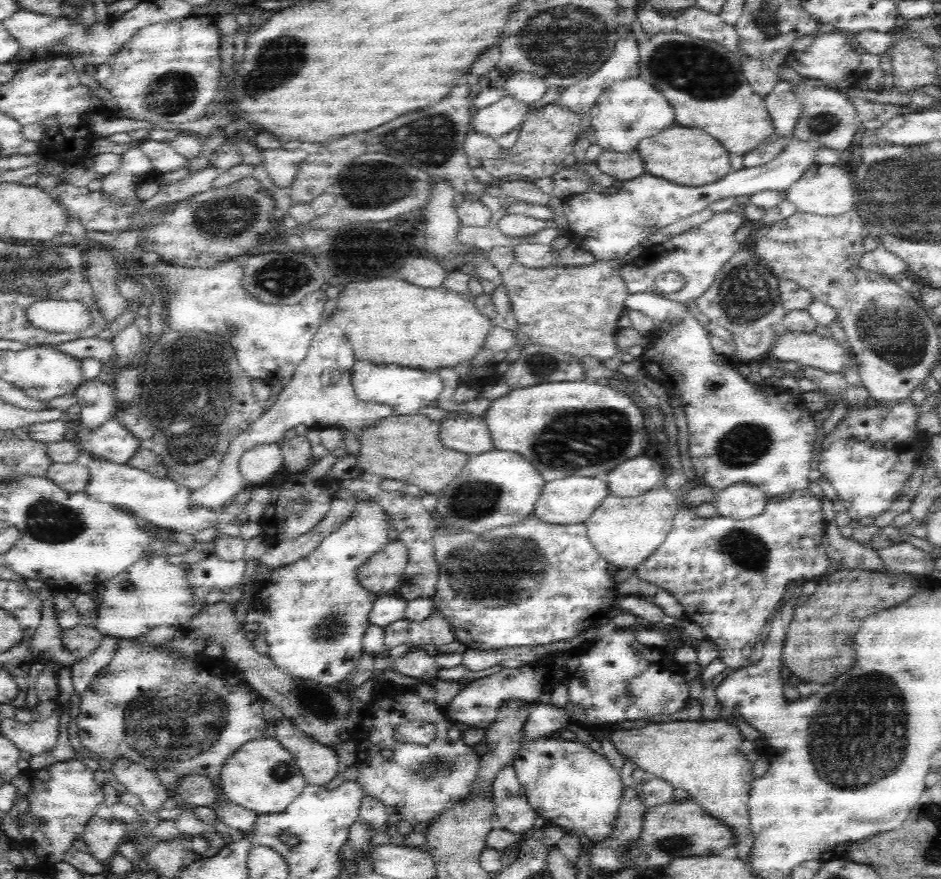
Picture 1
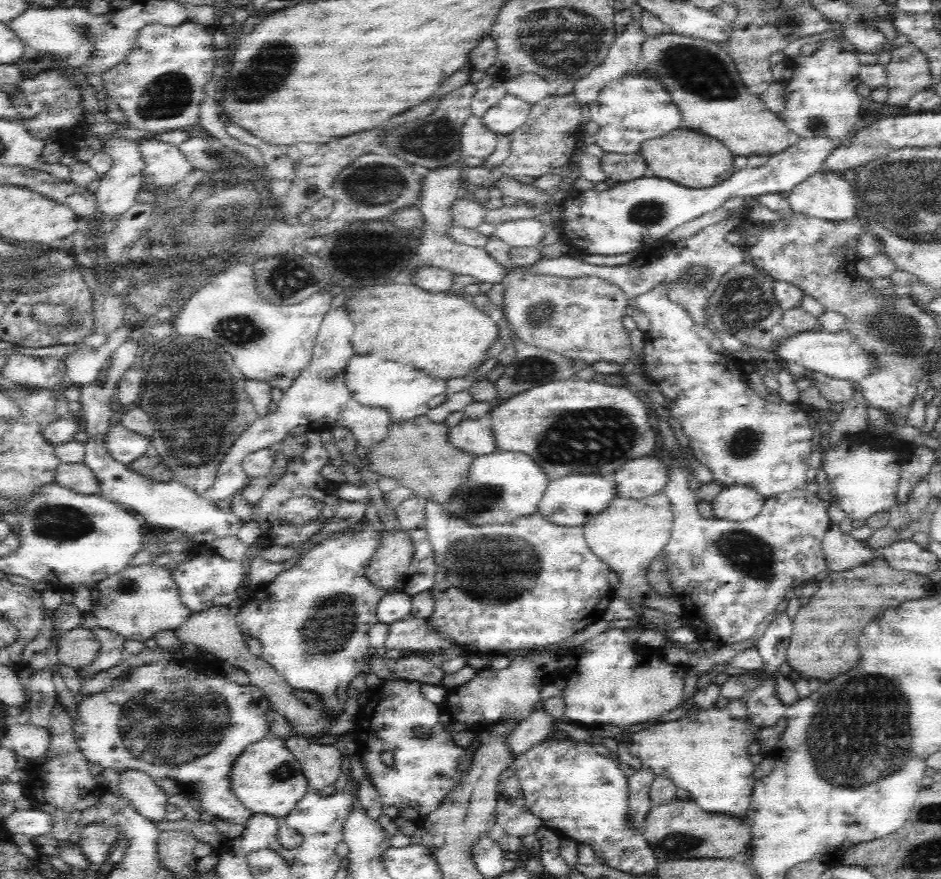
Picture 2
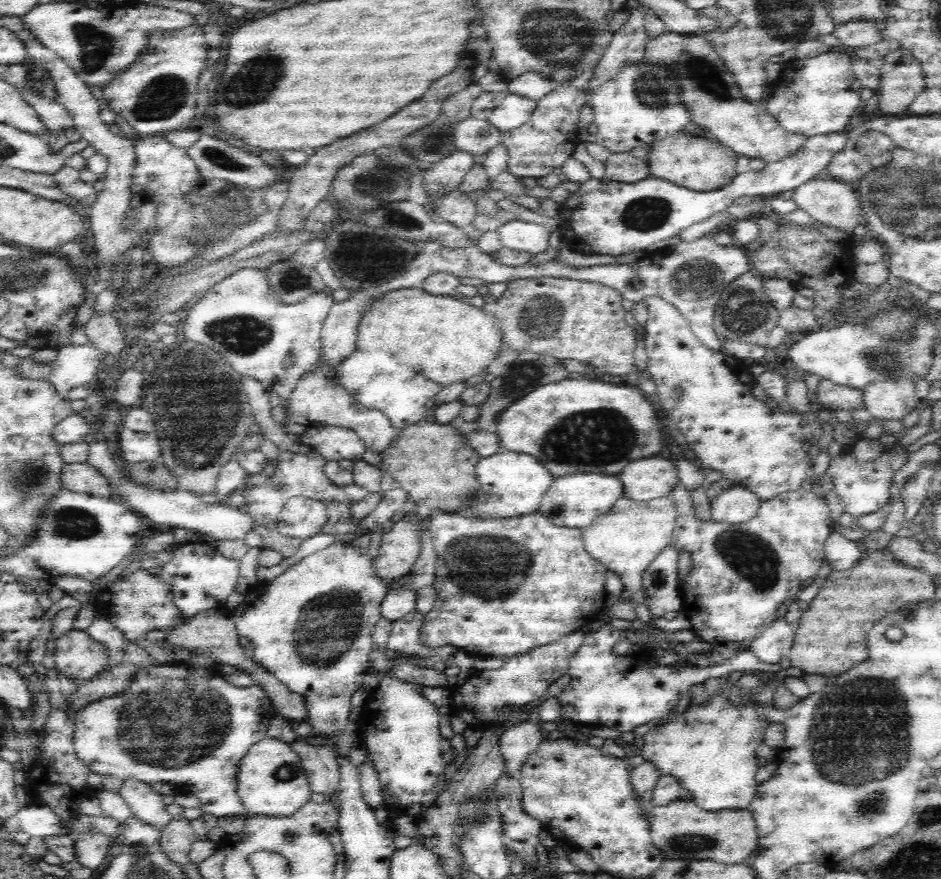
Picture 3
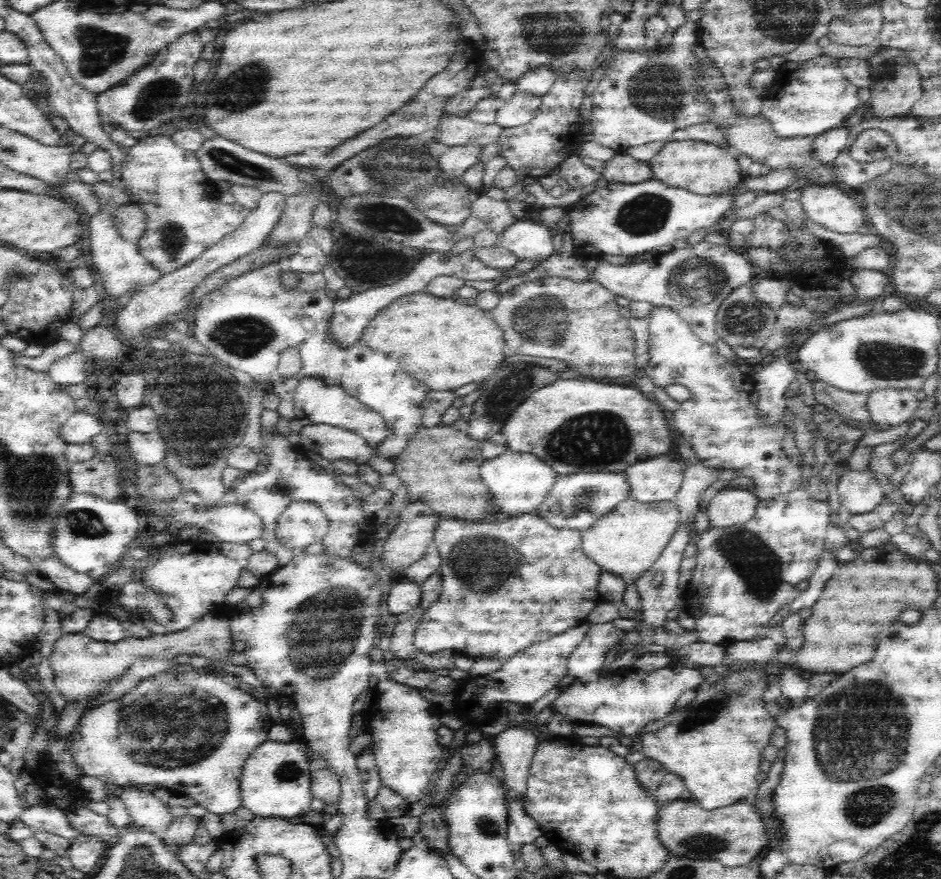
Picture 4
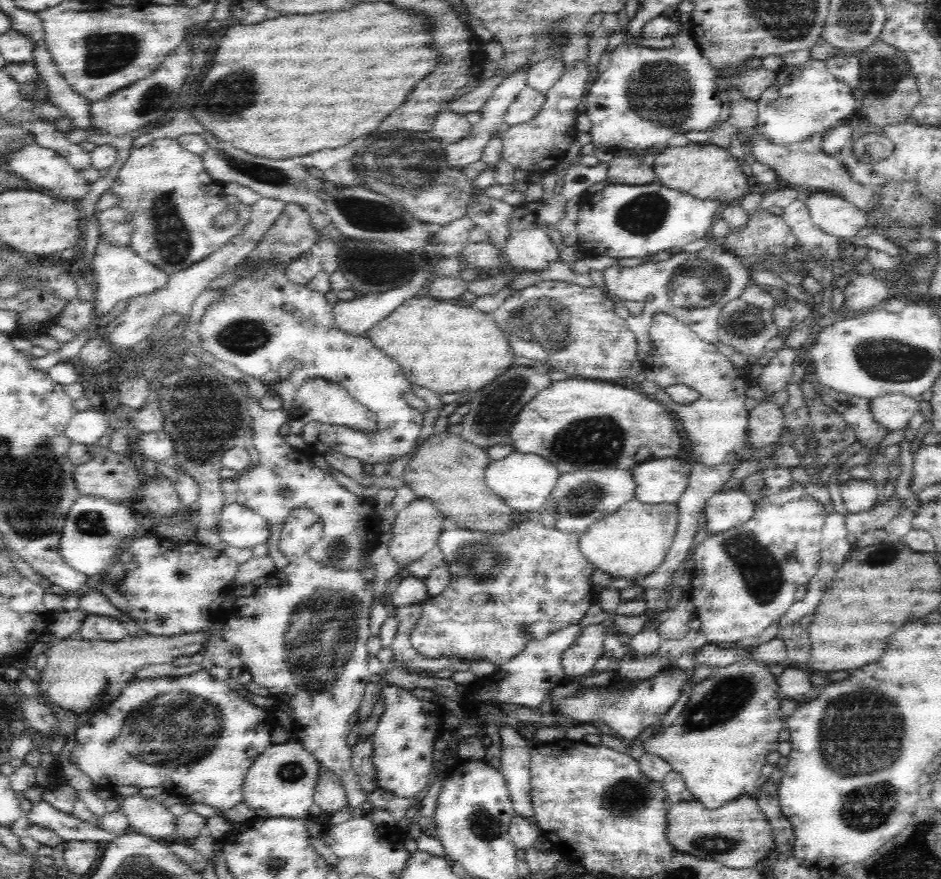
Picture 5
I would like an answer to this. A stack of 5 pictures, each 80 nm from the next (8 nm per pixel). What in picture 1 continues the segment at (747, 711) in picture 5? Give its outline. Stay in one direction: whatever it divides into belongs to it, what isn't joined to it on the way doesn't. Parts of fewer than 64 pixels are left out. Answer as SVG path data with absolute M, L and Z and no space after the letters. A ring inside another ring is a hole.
M724 713L714 719L668 721L654 720L640 730L622 730L611 736L614 746L624 758L636 762L637 768L652 772L656 778L663 778L676 789L686 790L692 801L696 802L708 814L725 822L734 830L737 838L736 850L740 859L747 860L753 849L754 837L749 829L749 798L752 782L756 777L752 774L753 763L746 759L746 754L740 750L740 744L746 740L740 729L732 722L724 719Z

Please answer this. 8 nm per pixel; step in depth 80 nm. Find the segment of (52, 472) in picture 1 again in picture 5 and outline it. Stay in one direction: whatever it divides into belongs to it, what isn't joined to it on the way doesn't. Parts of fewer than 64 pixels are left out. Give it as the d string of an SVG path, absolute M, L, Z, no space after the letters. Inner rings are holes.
M99 449L90 462L74 469L74 482L80 495L110 498L115 503L126 502L140 486L139 469L126 454Z

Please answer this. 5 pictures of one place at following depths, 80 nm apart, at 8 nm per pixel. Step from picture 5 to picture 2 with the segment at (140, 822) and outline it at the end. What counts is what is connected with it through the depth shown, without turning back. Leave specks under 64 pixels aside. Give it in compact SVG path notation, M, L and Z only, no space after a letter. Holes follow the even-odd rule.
M134 770L120 773L119 790L130 807L146 820L153 823L167 820L169 796L146 773Z

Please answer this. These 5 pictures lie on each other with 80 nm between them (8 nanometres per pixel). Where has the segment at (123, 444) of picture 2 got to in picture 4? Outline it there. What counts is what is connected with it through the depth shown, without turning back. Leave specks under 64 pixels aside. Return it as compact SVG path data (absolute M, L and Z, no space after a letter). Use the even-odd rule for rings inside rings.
M158 430L148 434L129 431L126 440L128 450L138 464L164 464L168 447Z

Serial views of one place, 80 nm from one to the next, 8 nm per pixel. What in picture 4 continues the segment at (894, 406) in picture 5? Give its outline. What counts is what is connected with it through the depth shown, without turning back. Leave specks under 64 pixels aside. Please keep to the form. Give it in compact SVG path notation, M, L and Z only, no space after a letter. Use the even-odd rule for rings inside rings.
M882 389L869 394L867 409L875 424L896 428L913 419L919 400L908 389Z

